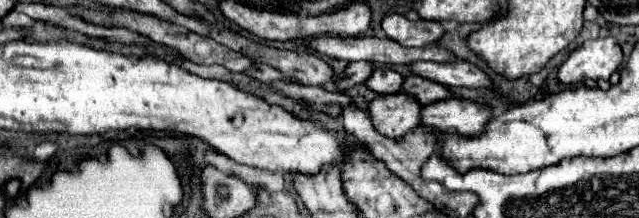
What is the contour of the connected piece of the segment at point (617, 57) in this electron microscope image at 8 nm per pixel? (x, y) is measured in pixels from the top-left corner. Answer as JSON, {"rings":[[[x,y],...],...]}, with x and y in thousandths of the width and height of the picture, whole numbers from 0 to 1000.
{"rings":[[[958,165],[917,183],[873,321],[879,385],[905,385],[917,358],[951,367],[973,294],[973,229]]]}

